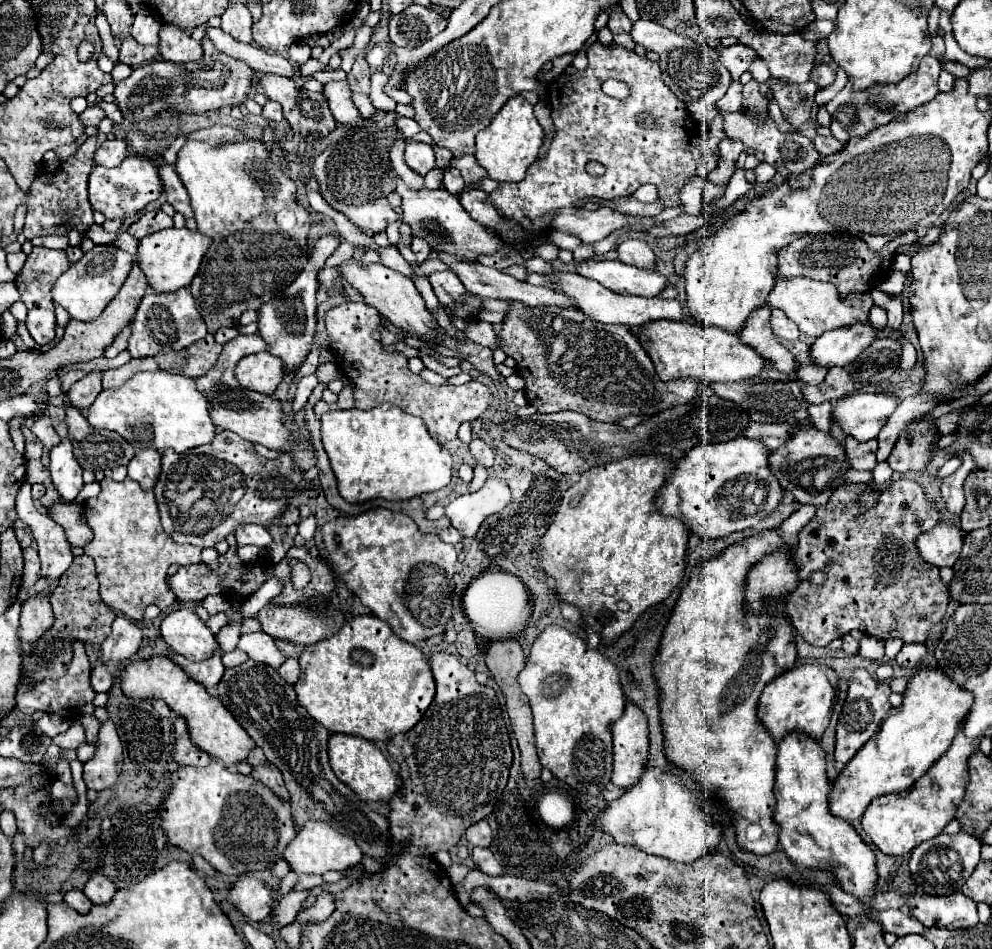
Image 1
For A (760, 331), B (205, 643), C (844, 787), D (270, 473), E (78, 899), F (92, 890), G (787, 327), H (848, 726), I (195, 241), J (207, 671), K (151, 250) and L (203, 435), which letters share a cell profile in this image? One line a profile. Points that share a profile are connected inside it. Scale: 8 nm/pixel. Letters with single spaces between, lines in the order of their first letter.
A
B
C
D
E
F
G
H
I K
J
L

